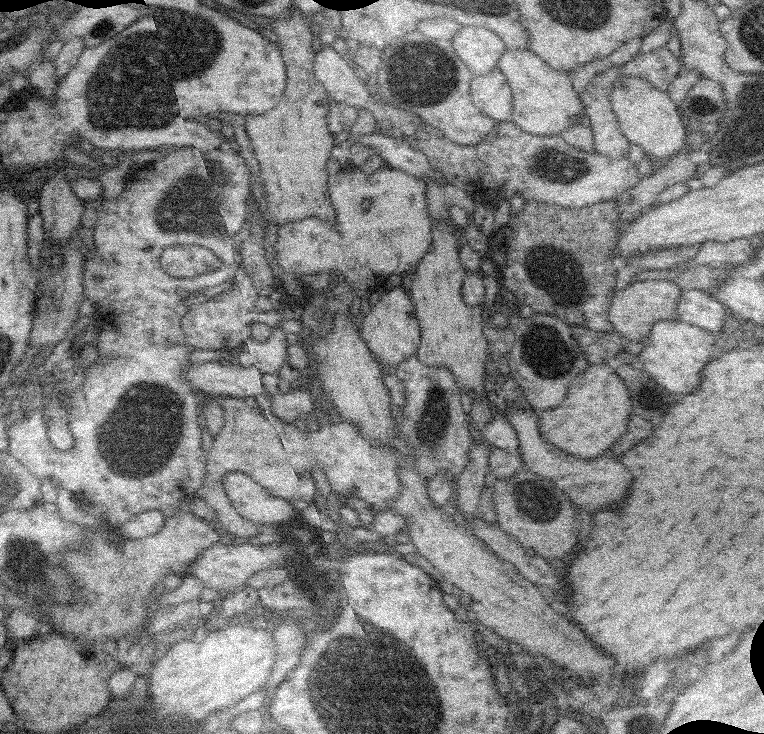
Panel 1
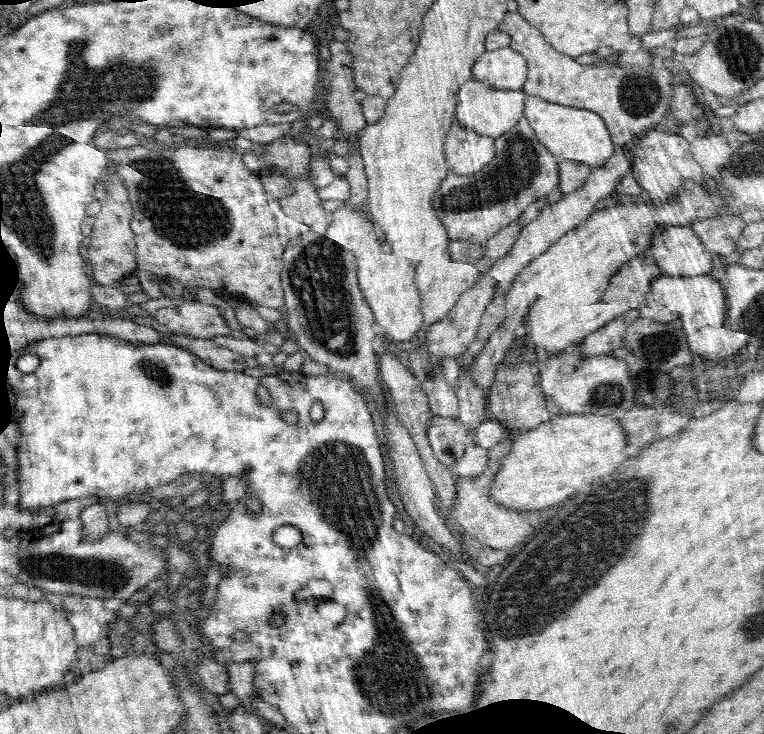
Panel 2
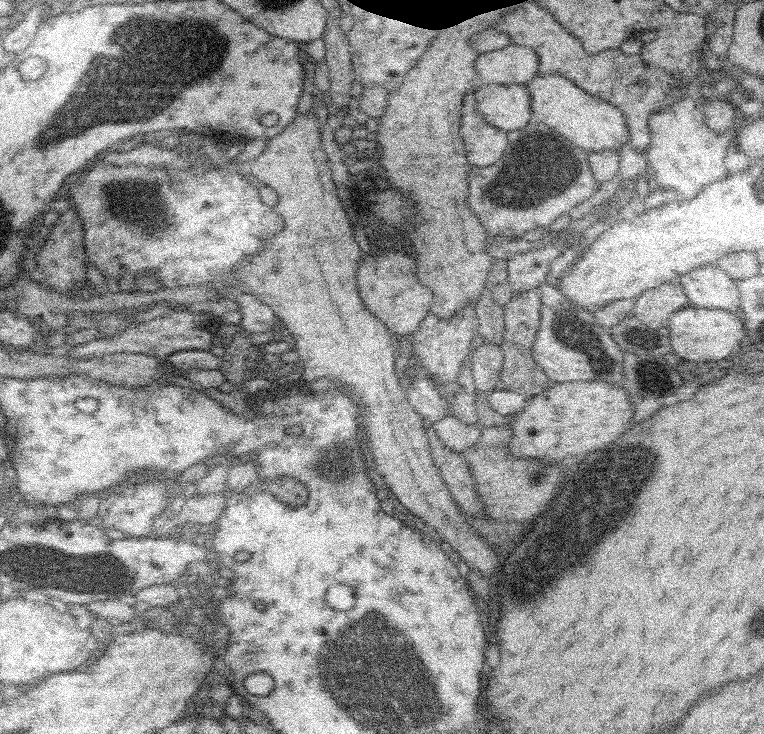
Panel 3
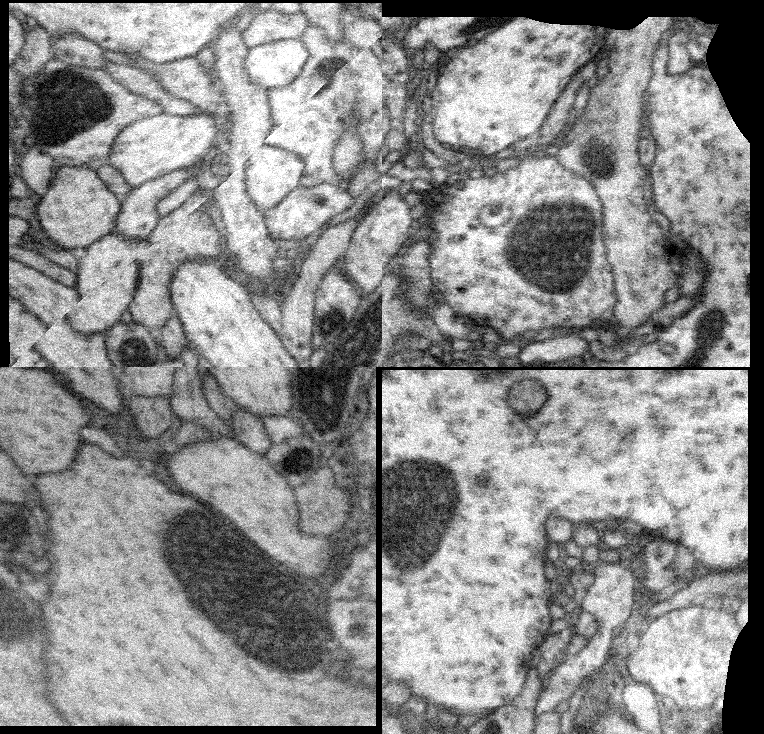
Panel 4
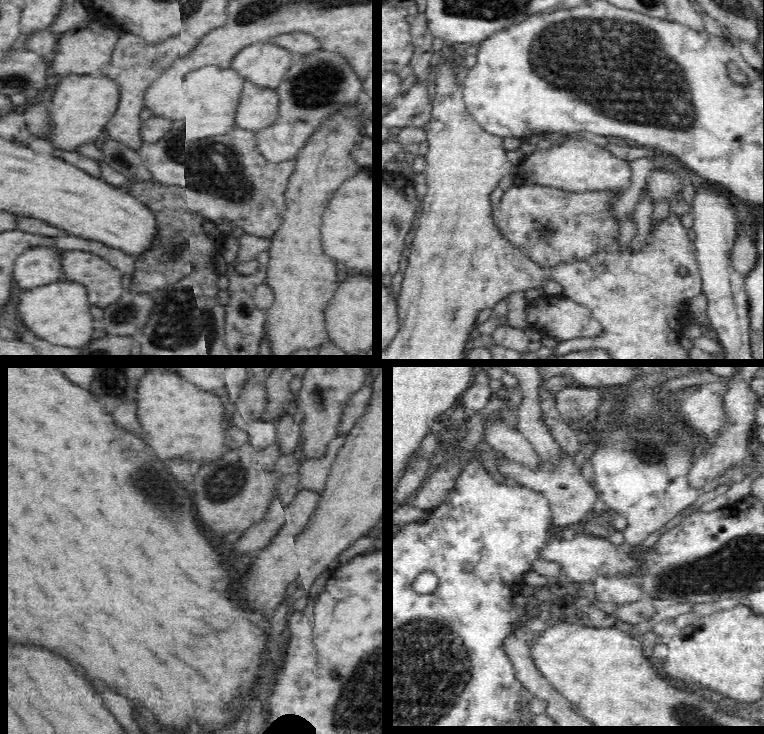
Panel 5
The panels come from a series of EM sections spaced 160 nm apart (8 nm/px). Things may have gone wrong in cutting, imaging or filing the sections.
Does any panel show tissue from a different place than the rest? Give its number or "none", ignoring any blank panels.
none

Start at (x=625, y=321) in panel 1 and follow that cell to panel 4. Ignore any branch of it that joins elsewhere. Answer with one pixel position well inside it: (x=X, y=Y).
(x=182, y=237)

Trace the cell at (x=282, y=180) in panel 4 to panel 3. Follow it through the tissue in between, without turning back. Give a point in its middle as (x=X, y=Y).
(x=485, y=144)

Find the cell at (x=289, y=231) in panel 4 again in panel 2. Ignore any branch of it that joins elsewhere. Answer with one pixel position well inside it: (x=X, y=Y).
(x=475, y=208)

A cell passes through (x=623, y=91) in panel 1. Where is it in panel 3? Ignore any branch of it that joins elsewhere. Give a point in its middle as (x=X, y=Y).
(x=683, y=152)

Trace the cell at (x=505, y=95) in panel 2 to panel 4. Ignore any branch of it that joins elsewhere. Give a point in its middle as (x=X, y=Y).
(x=324, y=96)

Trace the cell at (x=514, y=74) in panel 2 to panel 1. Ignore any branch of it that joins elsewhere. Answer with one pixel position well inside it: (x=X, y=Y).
(x=481, y=50)

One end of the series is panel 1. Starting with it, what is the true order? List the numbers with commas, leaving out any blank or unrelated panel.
1, 5, 3, 2, 4

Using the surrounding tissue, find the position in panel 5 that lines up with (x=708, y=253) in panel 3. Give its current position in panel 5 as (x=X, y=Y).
(x=51, y=210)

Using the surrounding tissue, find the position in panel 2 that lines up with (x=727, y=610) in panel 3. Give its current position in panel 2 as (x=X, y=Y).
(x=738, y=608)

